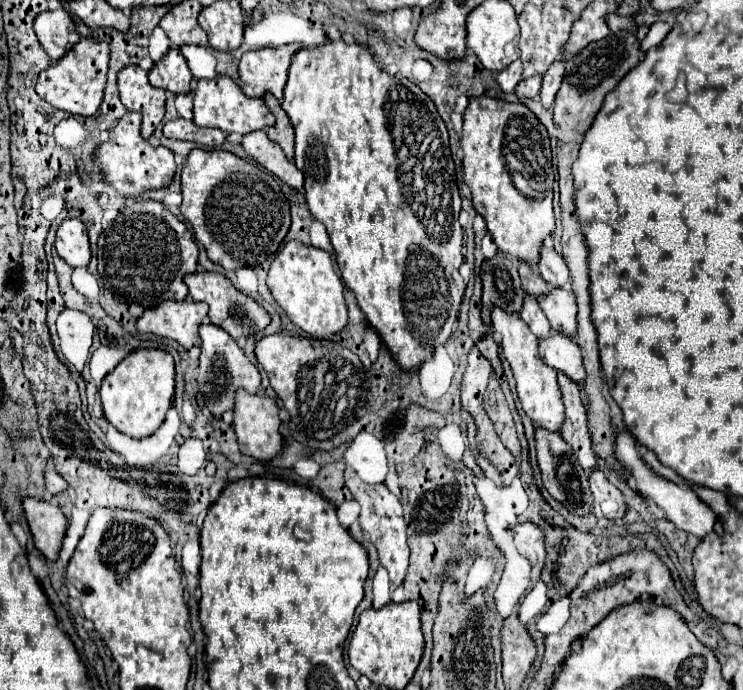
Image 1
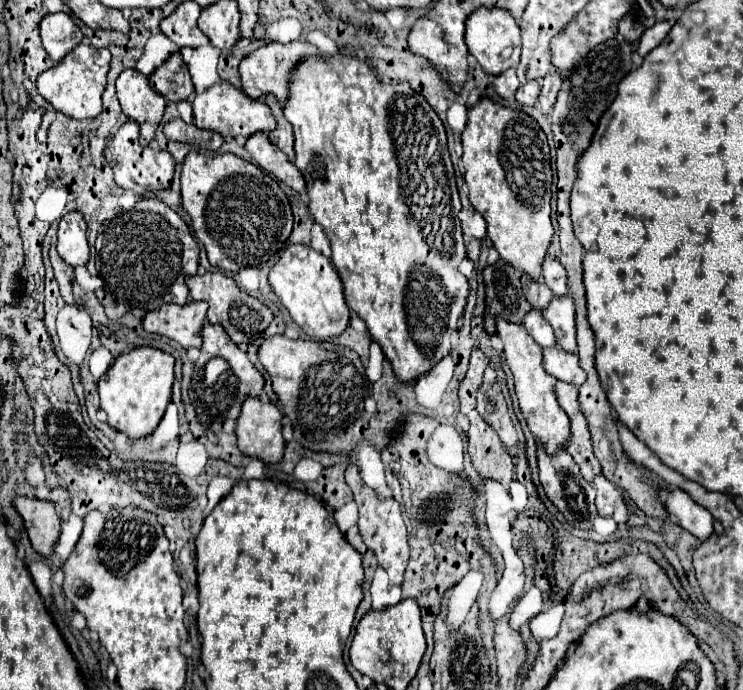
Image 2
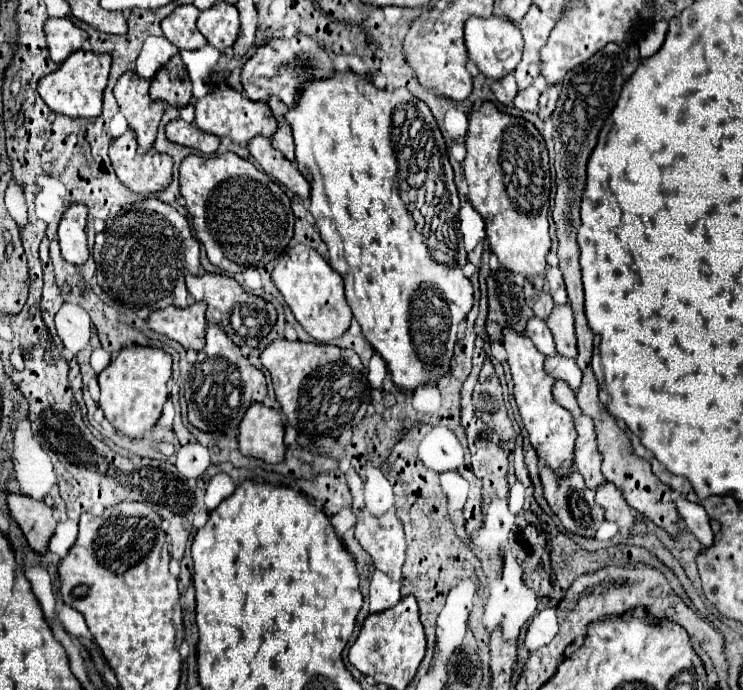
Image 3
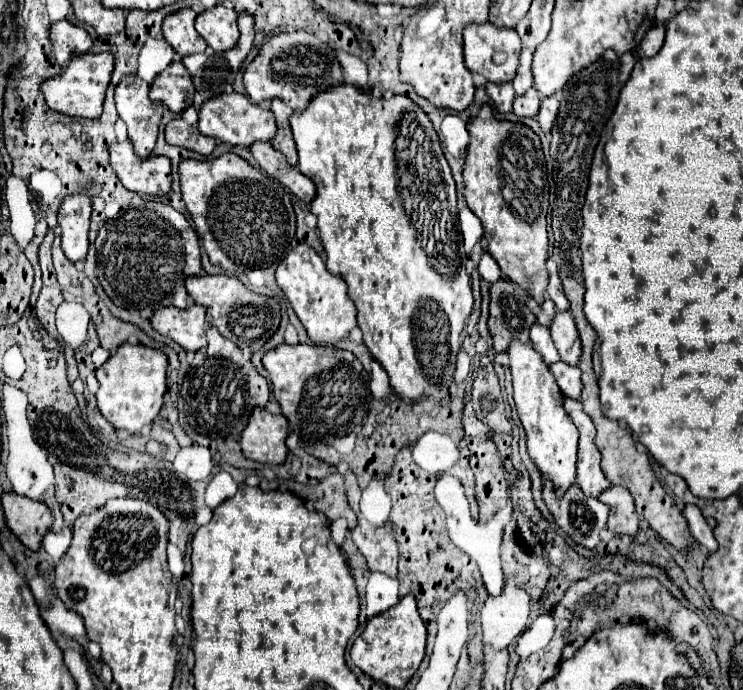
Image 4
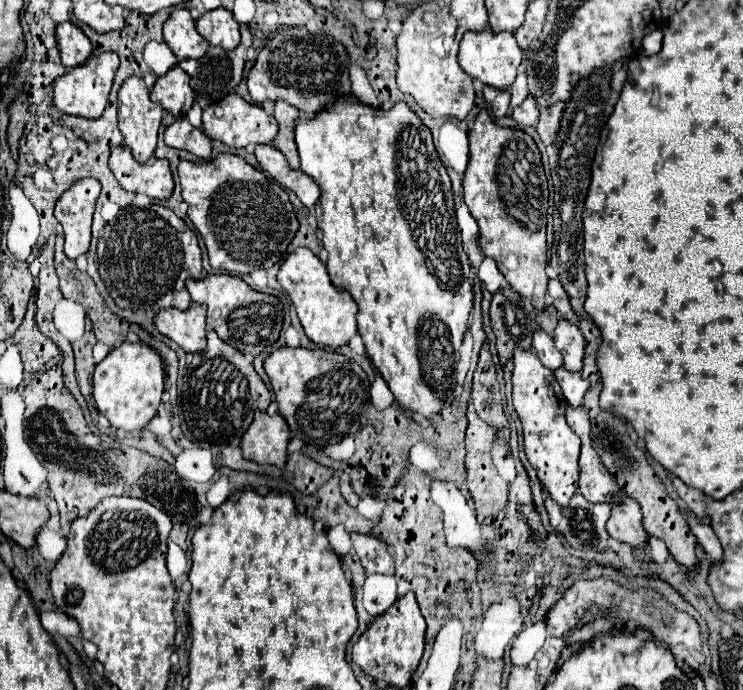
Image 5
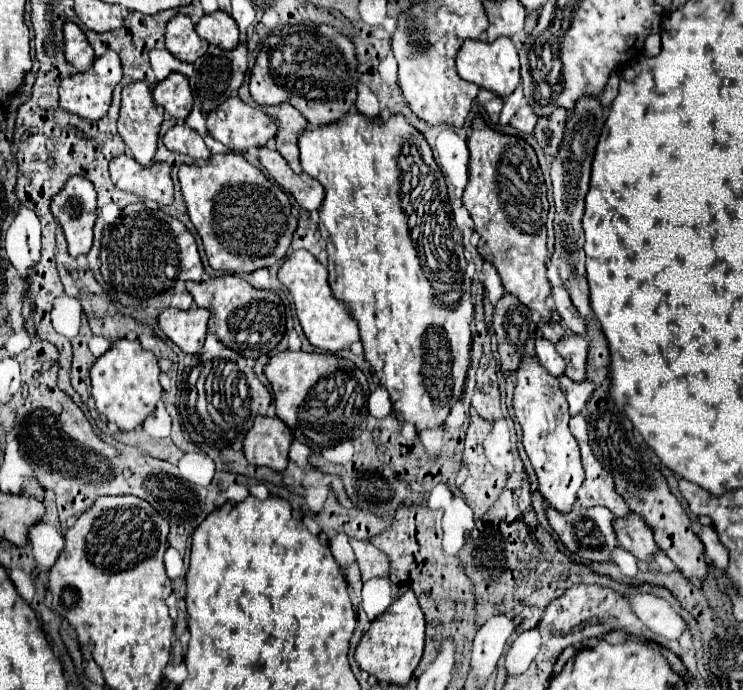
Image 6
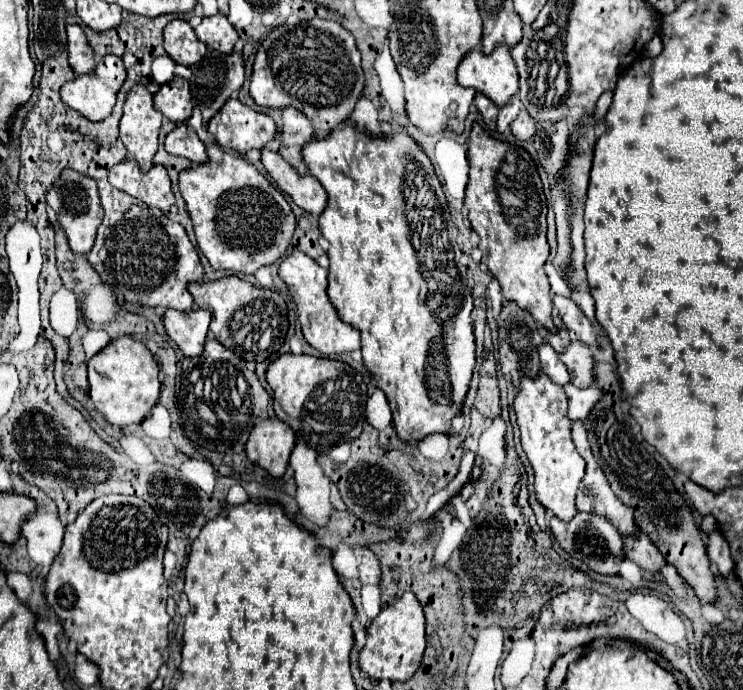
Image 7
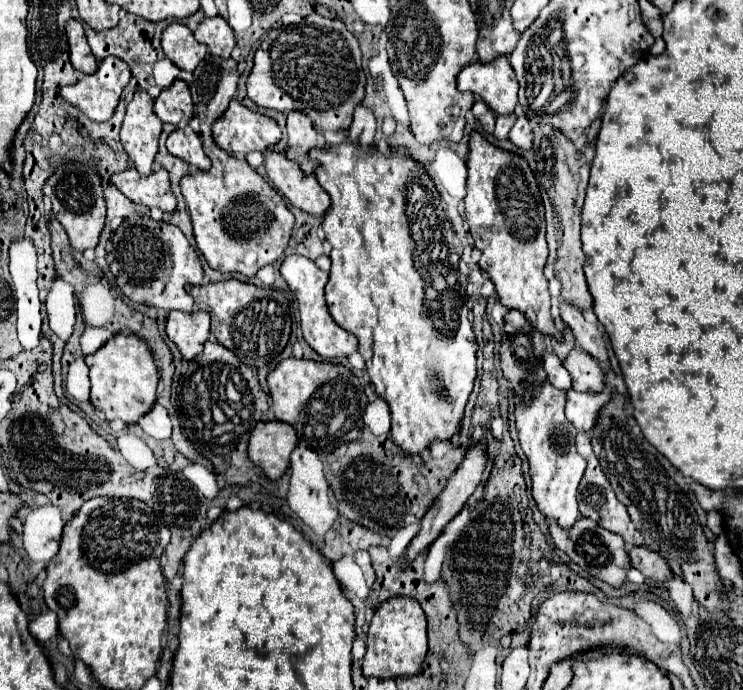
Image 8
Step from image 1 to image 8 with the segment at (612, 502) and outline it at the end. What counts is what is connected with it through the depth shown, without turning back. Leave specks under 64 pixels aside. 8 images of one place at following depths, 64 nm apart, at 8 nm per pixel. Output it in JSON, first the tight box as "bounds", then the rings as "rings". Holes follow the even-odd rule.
{"bounds":[630,548,672,582],"rings":[[[632,548],[630,558],[632,558],[632,566],[650,580],[666,582],[672,578],[672,570],[668,568],[666,560],[662,560],[658,552],[652,552],[648,548]]]}

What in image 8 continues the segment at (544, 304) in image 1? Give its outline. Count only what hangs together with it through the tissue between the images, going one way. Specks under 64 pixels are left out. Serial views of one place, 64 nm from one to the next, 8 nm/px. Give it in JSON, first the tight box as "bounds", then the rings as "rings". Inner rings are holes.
{"bounds":[564,346,606,392],"rings":[[[578,346],[572,350],[564,362],[572,376],[572,388],[578,392],[604,392],[606,372],[596,364],[596,360],[584,354]]]}

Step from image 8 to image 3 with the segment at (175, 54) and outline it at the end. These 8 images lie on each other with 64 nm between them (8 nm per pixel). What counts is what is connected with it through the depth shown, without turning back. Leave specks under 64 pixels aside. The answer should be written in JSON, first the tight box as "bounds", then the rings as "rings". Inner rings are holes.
{"bounds":[162,4,208,50],"rings":[[[192,4],[178,6],[168,18],[164,18],[164,24],[162,24],[164,36],[180,50],[204,48],[208,42],[196,28],[198,14],[200,14],[198,8]]]}

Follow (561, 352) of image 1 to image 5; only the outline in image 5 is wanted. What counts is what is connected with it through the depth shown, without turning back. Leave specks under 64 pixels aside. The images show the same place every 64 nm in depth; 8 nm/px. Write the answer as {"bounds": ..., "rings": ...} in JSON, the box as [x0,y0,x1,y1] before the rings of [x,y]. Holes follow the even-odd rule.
{"bounds":[556,368,588,408],"rings":[[[558,368],[556,370],[556,380],[568,400],[568,406],[572,408],[578,408],[582,406],[582,400],[584,400],[584,394],[588,392],[588,382],[580,376],[580,374],[572,374],[568,372],[566,368]]]}

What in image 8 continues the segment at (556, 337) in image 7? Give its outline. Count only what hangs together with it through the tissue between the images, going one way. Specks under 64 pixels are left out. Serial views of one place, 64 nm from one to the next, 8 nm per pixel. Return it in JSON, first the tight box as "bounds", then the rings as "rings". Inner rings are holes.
{"bounds":[552,328,576,362],"rings":[[[566,328],[564,330],[564,338],[562,340],[556,340],[556,338],[552,338],[552,348],[554,348],[554,354],[564,362],[566,360],[566,356],[568,356],[568,352],[572,350],[576,346],[576,342],[574,342],[574,336],[572,336],[572,332]]]}

